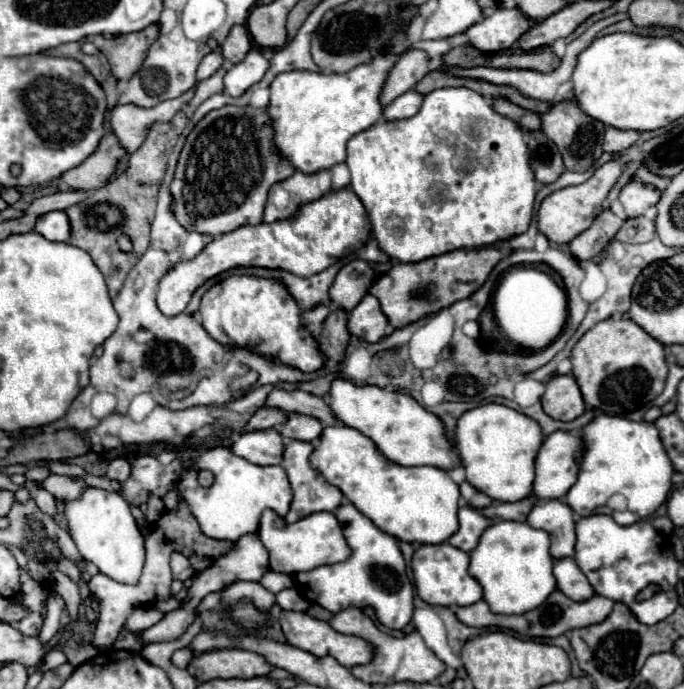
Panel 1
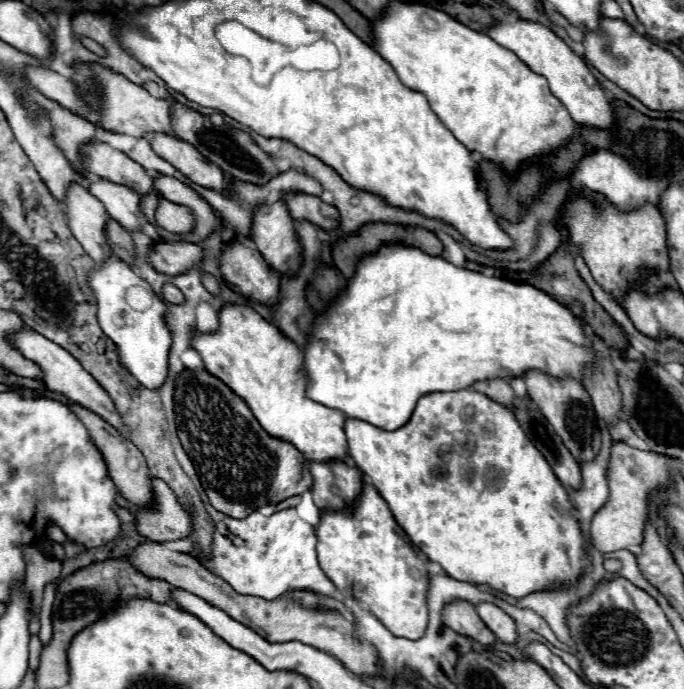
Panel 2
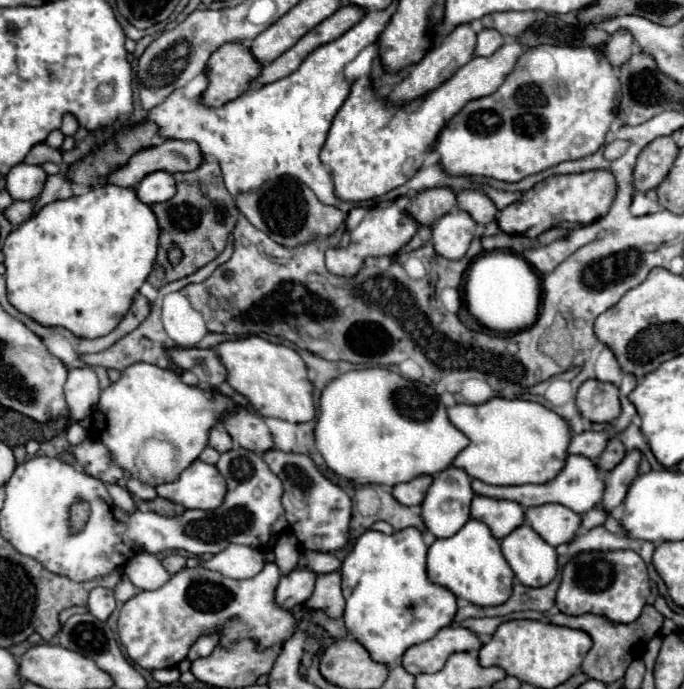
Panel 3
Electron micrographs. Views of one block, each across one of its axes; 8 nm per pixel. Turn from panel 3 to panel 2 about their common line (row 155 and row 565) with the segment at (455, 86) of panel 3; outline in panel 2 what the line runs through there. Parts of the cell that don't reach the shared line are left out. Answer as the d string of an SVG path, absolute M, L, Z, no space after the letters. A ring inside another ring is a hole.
M364 484L362 494L358 496L354 508L346 512L322 512L320 524L316 528L318 532L318 560L326 576L348 596L354 596L356 600L364 602L362 606L370 610L392 634L418 640L424 636L424 630L428 628L428 582L430 572L426 568L428 558L424 552L414 546L404 530L396 524L388 504L384 498L376 492L372 484Z

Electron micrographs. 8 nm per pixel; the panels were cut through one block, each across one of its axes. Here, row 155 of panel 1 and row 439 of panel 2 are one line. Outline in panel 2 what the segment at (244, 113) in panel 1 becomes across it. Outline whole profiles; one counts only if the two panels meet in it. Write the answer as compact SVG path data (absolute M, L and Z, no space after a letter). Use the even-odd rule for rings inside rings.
M184 370L176 378L174 412L180 442L216 510L244 518L262 506L294 496L292 488L302 480L304 456L292 444L266 434L246 402L224 382L206 370Z

